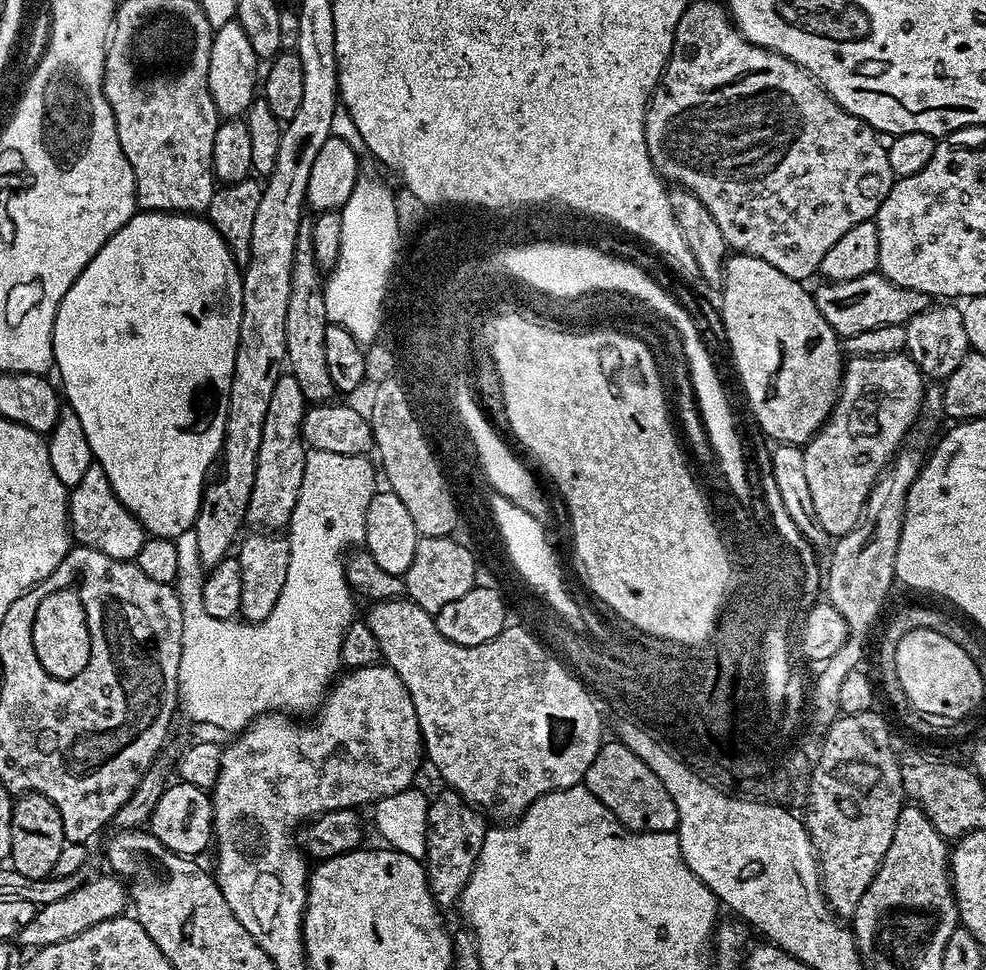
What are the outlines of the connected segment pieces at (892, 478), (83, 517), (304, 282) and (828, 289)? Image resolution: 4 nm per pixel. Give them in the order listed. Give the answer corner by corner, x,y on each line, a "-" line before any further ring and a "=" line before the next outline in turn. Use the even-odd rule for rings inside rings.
936,386
925,387
922,415
918,426
904,437
904,443
897,450
896,457
878,474
858,522
846,535
833,543
836,545
832,548
832,557
829,558
828,564
826,560
826,600
834,606
834,610
838,610
838,614
842,614
848,627
848,641
832,657
819,665
820,673
817,674
816,681
810,684
812,720
820,730
827,730
833,720
841,715
838,697
842,690
842,682
846,674
855,672
861,667
864,635
871,630
872,623
876,620
876,604
882,603
887,598
888,591
896,580
896,555
902,534
908,491
918,478
920,467
924,465
926,453
930,448
930,441
937,435
936,427
939,426
943,416
943,391
=
93,462
90,470
82,477
78,486
70,489
68,494
68,526
70,535
79,547
98,550
98,554
106,554
106,558
135,561
138,550
142,550
142,542
146,533
142,522
118,502
118,494
114,494
114,486
110,486
110,478
106,478
106,470
=
305,218
298,226
290,278
290,302
286,302
286,368
291,376
298,378
298,386
302,386
305,401
328,402
333,399
334,389
326,370
326,330
329,325
324,297
326,280
316,262
312,225
313,221
=
879,271
870,274
862,274
862,278
850,278
850,282
824,282
820,289
815,289
816,305
818,310
822,310
822,318
830,322
830,326
841,338
847,336
860,336
863,332
872,332
875,328
892,328
907,324
914,314
930,307
930,297
922,294
918,290
910,290
906,286
898,286
890,282
885,276
880,275

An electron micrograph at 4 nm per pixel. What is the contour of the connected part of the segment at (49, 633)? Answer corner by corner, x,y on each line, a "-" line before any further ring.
66,588
48,594
39,603
31,627
31,641
42,668
51,677
69,680
77,677
90,660
90,632
86,612
77,589

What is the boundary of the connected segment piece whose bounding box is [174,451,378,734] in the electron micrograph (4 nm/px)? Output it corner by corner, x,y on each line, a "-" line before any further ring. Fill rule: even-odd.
309,451
305,455
302,486
298,490
298,502
294,506
294,514
290,518
290,522
286,525
286,539
290,546
290,570
286,570
286,586
282,586
282,594
278,594
278,603
274,606
274,610
270,610
270,614
261,620
255,622
249,622
243,618
223,620
206,614
206,606
202,606
202,594
198,587
198,576
196,580
198,534
193,530
175,537
176,549
178,550
178,574
176,575
174,587
182,606
182,658
178,666
178,704
182,712
185,712
190,719
197,720
200,724
209,724
212,728
221,728
224,732
239,734
256,717
262,716
266,712
282,712
285,714
309,712
309,714
312,714
319,709
330,685
337,679
338,673
341,671
342,634
346,634
346,630
351,626
354,619
354,613
352,613
354,591
349,586
347,576
344,573
344,561
346,550
351,549
353,546
363,545
364,531
366,530
366,510
370,506
370,498
376,495
378,491
378,485
376,485
378,472
374,464
374,469
372,469
370,461
371,459
368,456
347,456
346,454
330,454
329,452

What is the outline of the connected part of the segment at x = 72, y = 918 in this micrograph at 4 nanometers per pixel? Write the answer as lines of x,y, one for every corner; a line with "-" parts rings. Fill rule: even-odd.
112,874
107,875
81,883
73,892
66,894
66,898
58,898
58,902
39,905
34,918
20,932
19,943
25,949
39,950
54,946
66,938
74,938
74,934
82,934
82,930
90,930
90,926
98,926
98,922
125,915
130,904
128,889
123,880

